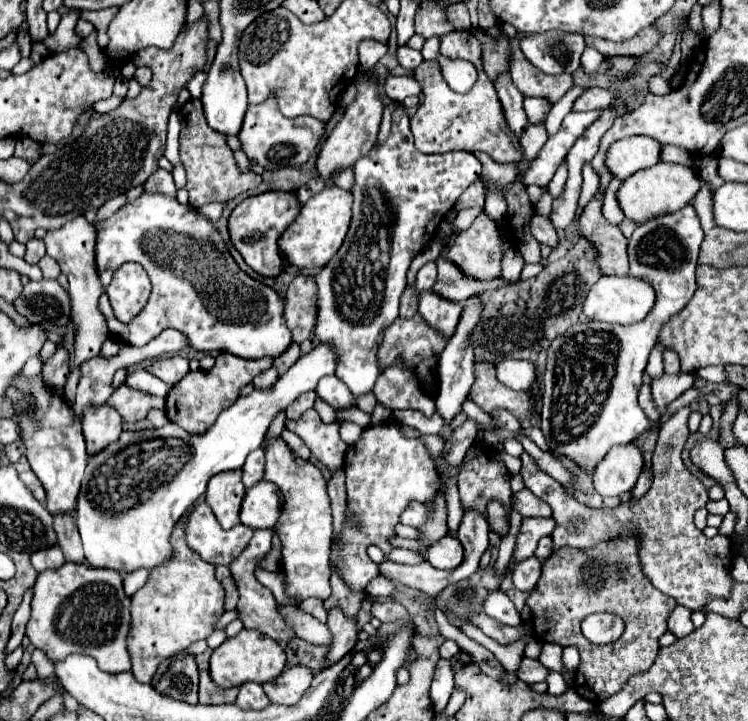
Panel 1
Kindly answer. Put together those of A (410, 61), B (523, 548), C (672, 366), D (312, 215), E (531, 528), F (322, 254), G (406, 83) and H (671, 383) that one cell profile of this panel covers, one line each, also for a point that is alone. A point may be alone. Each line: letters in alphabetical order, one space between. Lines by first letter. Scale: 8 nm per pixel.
A
B E
C
D F
G
H

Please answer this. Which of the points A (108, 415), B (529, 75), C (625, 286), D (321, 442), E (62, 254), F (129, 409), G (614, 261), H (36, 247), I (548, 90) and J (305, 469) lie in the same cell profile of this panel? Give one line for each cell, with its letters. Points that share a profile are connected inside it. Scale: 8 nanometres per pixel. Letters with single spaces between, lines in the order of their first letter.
A
B I
C
D
E
F
G
H
J

